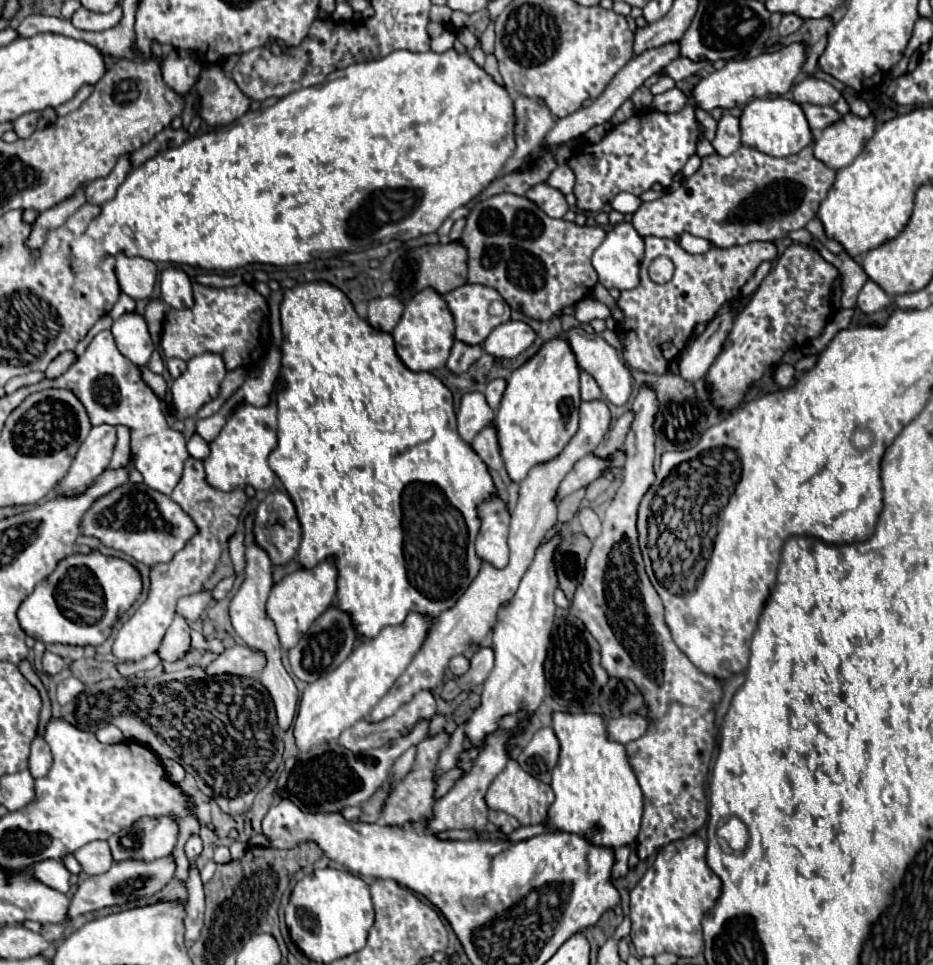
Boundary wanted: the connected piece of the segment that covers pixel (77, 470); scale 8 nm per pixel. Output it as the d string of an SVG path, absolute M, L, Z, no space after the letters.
M103 423L93 427L83 445L79 447L67 477L59 483L61 493L63 495L83 493L95 481L95 477L109 467L115 443L117 443L115 425Z

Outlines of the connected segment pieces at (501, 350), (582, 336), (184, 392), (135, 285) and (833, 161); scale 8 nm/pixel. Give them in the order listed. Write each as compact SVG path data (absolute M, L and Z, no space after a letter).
M507 321L491 331L483 349L493 357L511 359L521 355L535 341L535 337L535 331L525 321Z
M571 329L567 333L567 341L569 341L569 345L577 357L579 367L583 371L591 373L595 377L595 381L599 383L603 397L607 401L611 401L613 405L625 405L629 395L631 395L631 389L633 389L633 375L631 375L631 369L625 365L623 355L617 349L613 349L601 335L597 335L597 333L589 335L583 329Z
M197 355L187 361L185 373L181 373L171 385L171 415L173 419L193 417L205 403L219 395L219 385L227 369L219 355Z
M123 253L115 255L117 259L117 279L121 291L133 299L149 299L153 285L157 281L157 267L153 261L143 257L127 257Z
M855 113L843 115L837 123L825 127L821 137L813 143L815 157L833 169L847 167L859 151L867 145L867 139L875 133L875 115L857 117Z

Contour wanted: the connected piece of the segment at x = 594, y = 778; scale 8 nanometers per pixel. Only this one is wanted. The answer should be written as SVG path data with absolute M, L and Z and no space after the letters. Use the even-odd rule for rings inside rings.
M555 713L553 731L561 743L561 755L553 771L555 801L549 807L545 827L577 833L599 847L635 847L643 815L643 793L627 763L625 747L607 739L603 717L593 713Z

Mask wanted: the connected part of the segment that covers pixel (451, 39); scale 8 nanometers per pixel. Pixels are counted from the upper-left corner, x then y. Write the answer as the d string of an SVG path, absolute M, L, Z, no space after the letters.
M445 29L439 37L435 37L433 41L431 41L431 49L433 51L447 51L447 49L451 49L453 47L453 43L455 43L455 33L453 31L449 31L449 29Z

